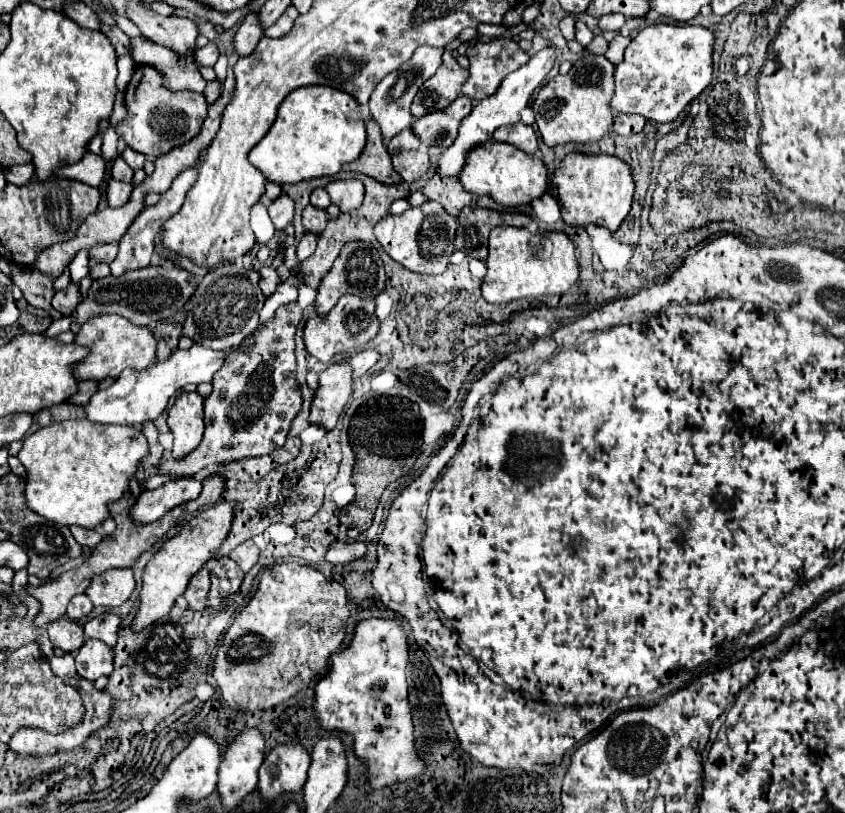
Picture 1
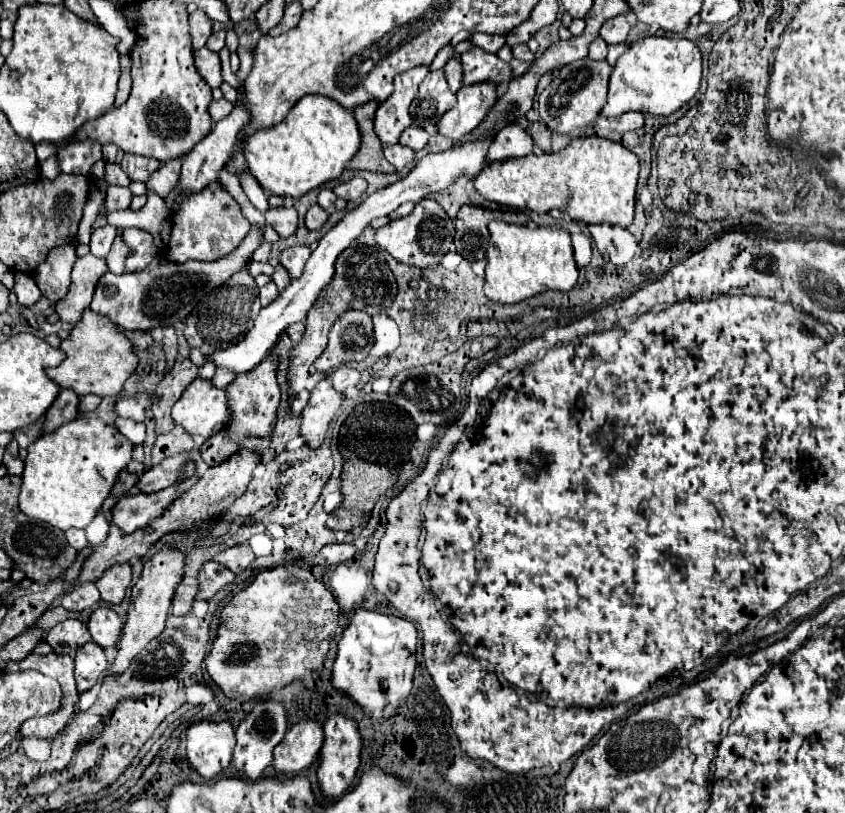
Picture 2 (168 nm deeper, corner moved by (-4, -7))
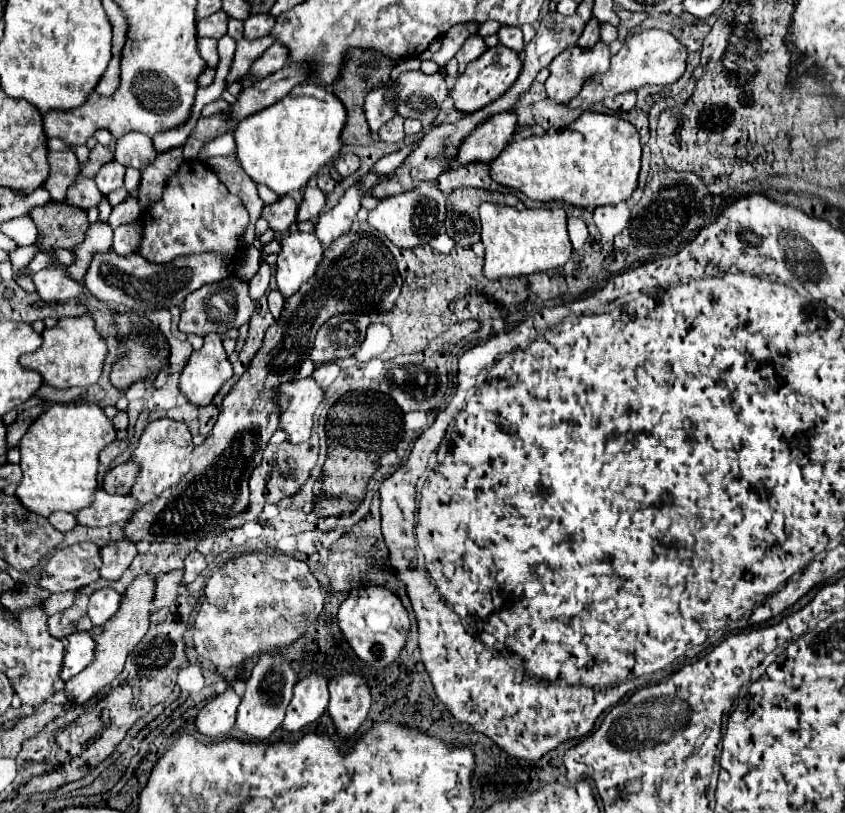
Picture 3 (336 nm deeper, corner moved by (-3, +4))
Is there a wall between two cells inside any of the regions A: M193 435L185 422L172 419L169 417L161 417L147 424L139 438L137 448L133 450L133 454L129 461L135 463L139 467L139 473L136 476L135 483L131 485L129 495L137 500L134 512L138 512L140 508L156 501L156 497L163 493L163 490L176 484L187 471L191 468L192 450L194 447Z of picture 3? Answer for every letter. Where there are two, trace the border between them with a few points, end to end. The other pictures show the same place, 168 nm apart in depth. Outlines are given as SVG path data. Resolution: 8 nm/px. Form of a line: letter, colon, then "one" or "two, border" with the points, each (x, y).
A: one

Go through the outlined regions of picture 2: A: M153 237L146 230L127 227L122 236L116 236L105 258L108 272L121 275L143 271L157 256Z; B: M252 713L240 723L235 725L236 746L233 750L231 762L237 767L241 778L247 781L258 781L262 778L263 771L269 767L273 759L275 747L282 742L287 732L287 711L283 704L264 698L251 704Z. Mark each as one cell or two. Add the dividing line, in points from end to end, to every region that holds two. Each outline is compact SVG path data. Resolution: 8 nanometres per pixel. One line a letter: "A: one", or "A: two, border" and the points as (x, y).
A: two, border (122, 236), (121, 238), (128, 249), (124, 260), (125, 271)
B: one

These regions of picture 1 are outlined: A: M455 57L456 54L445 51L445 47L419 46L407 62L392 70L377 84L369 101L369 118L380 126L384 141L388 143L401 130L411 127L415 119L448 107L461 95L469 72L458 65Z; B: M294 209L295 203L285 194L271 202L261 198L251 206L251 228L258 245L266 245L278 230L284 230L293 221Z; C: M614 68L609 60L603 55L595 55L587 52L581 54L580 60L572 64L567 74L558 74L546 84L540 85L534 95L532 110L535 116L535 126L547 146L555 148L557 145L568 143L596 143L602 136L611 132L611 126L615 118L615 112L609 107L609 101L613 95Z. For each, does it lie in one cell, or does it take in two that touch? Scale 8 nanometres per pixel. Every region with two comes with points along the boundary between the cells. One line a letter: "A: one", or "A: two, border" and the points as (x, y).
A: two, border (444, 50), (437, 69), (413, 96), (410, 112), (414, 119)
B: two, border (268, 202), (266, 205), (268, 215), (276, 231)
C: one

